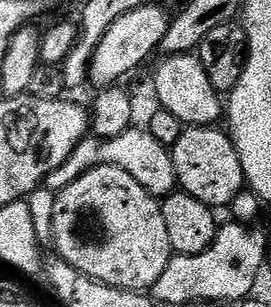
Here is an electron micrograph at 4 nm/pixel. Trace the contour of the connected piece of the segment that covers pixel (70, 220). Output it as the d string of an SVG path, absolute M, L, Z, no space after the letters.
M104 165L87 171L75 183L60 190L53 201L53 245L56 256L71 267L96 281L120 289L152 290L155 279L163 275L170 257L174 256L167 239L167 223L163 223L161 201L153 197L127 171Z

